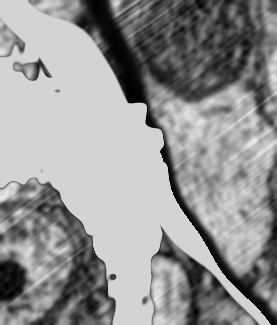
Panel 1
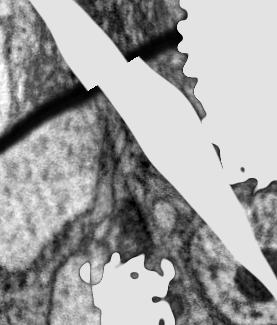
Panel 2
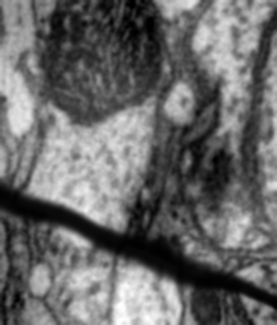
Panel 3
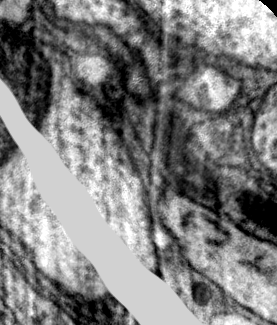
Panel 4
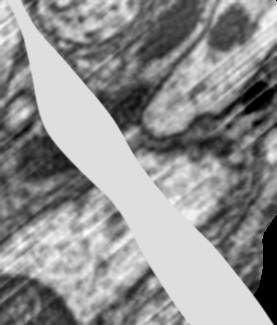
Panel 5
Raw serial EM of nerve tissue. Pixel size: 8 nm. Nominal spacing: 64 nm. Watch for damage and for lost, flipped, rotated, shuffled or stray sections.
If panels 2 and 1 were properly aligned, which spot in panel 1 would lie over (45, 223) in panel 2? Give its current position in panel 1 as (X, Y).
(200, 211)

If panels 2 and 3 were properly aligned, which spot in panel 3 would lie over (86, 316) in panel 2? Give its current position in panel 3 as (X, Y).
(150, 293)

